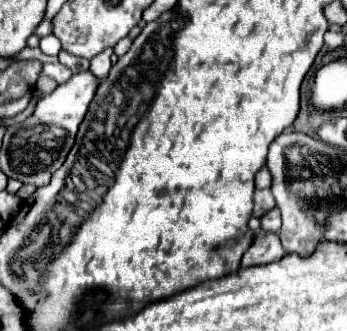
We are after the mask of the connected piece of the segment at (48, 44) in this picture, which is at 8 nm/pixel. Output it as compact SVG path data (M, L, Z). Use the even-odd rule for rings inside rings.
M50 34L40 40L39 47L45 54L57 56L61 50L61 43L57 37Z

